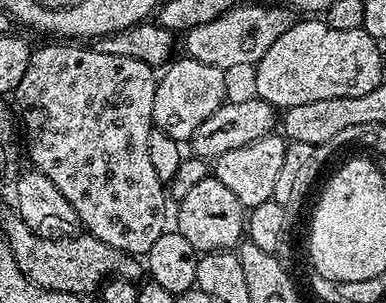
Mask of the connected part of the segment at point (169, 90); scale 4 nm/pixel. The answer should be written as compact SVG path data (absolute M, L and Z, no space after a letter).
M190 58L184 61L183 68L168 67L168 72L158 77L151 115L152 125L158 131L180 142L190 141L197 126L201 126L201 122L205 122L205 118L209 118L209 114L213 114L213 110L220 108L228 99L224 69L206 68L204 64Z

